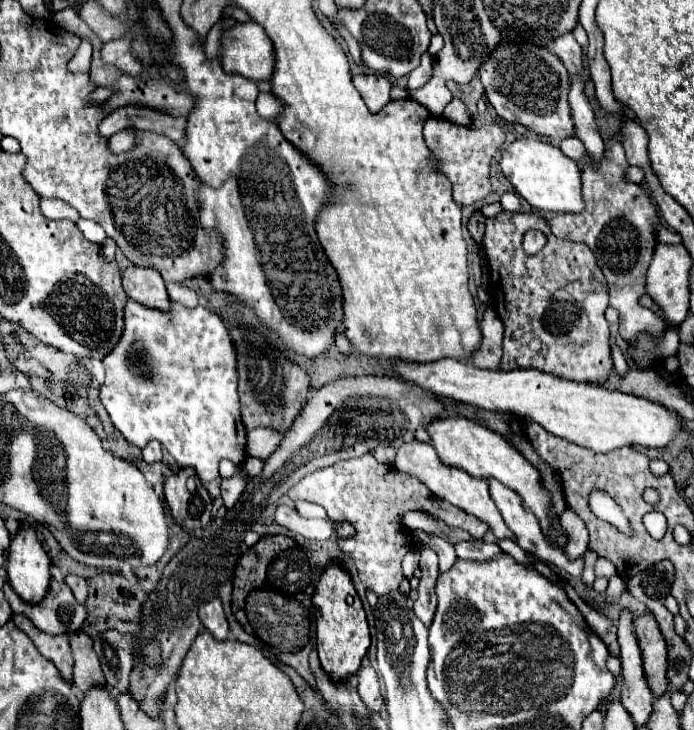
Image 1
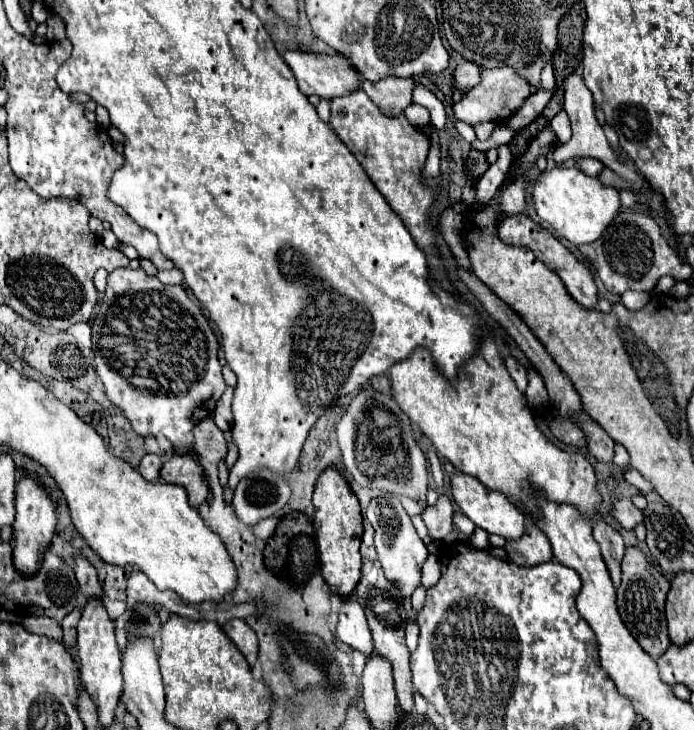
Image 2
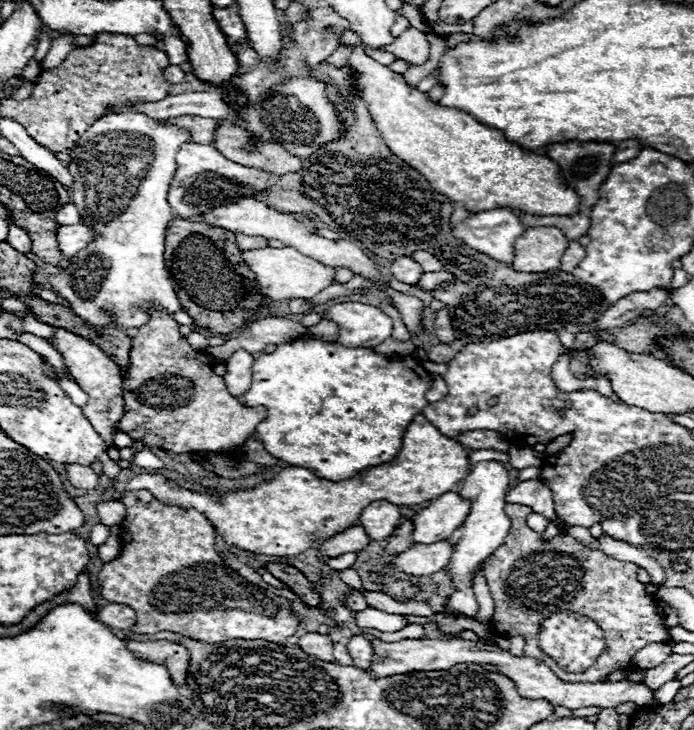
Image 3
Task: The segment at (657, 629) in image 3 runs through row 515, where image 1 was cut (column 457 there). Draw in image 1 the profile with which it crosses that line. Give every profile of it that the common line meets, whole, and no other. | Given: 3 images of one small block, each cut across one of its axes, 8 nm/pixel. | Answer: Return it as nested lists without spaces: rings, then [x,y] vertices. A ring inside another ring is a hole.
[[[372,452],[359,458],[342,460],[328,468],[320,468],[308,476],[304,476],[294,488],[290,488],[288,498],[298,502],[314,502],[324,506],[328,516],[335,522],[347,521],[356,528],[356,536],[348,540],[340,540],[340,548],[348,552],[356,566],[362,584],[376,592],[378,596],[388,594],[390,590],[398,588],[402,576],[400,562],[404,554],[410,550],[412,540],[410,532],[402,528],[396,514],[404,514],[406,510],[430,510],[440,520],[450,520],[452,528],[476,528],[476,536],[484,536],[484,528],[488,528],[482,520],[476,516],[466,514],[464,510],[436,498],[430,494],[430,490],[420,484],[416,478],[404,476],[398,470],[378,464],[372,456]]]

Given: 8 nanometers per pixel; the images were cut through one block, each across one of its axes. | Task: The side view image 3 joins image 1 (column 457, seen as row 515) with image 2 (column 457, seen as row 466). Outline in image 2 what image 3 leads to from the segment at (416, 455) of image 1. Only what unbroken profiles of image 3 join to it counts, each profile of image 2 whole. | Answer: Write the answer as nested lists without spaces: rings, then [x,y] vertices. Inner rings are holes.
[[[456,472],[452,478],[452,498],[458,504],[458,508],[480,528],[484,528],[488,534],[500,534],[504,538],[516,540],[520,538],[520,534],[524,534],[524,526],[526,526],[526,516],[510,502],[510,498],[498,490],[490,490],[486,488],[480,480],[476,480],[474,476]]]

